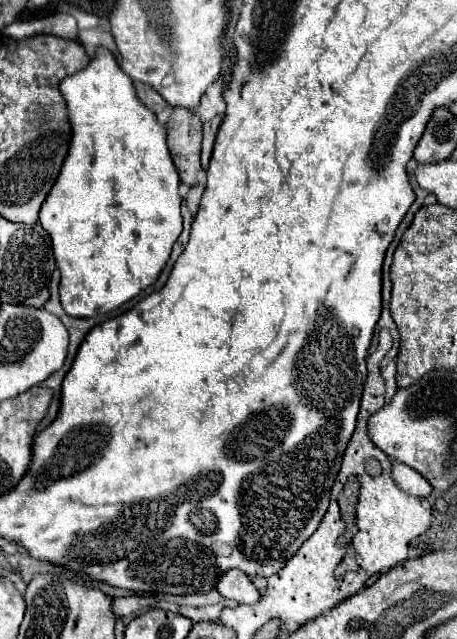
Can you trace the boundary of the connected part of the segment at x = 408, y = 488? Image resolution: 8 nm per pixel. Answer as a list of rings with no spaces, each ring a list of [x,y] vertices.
[[[393,462],[393,478],[395,478],[395,484],[405,492],[405,494],[411,494],[411,496],[423,496],[427,498],[431,494],[431,486],[429,482],[419,474],[415,472],[413,468],[401,464],[401,462]]]

